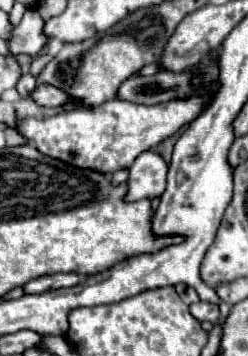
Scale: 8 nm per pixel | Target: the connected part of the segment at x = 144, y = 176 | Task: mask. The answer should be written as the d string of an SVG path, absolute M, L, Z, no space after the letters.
M154 151L140 153L140 157L136 157L136 161L130 167L126 201L138 201L144 197L152 199L162 195L166 187L166 173L168 165L158 153Z

